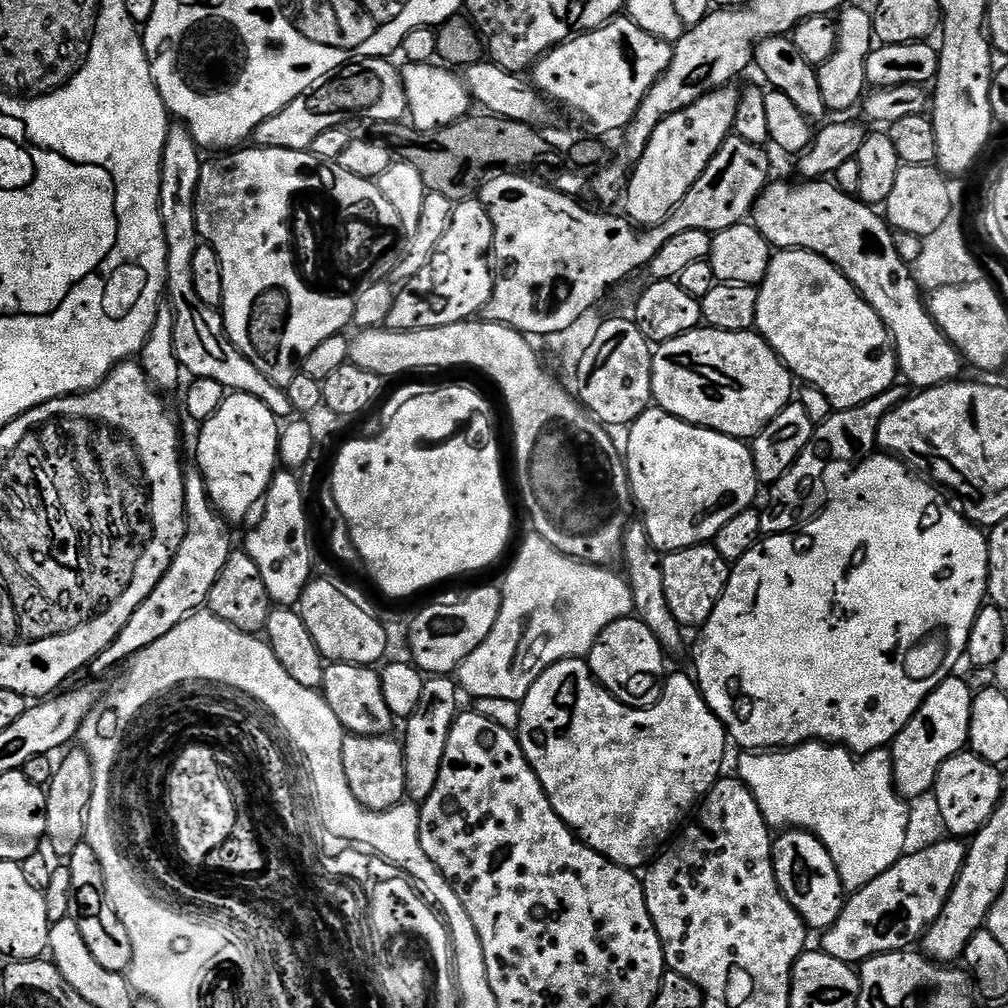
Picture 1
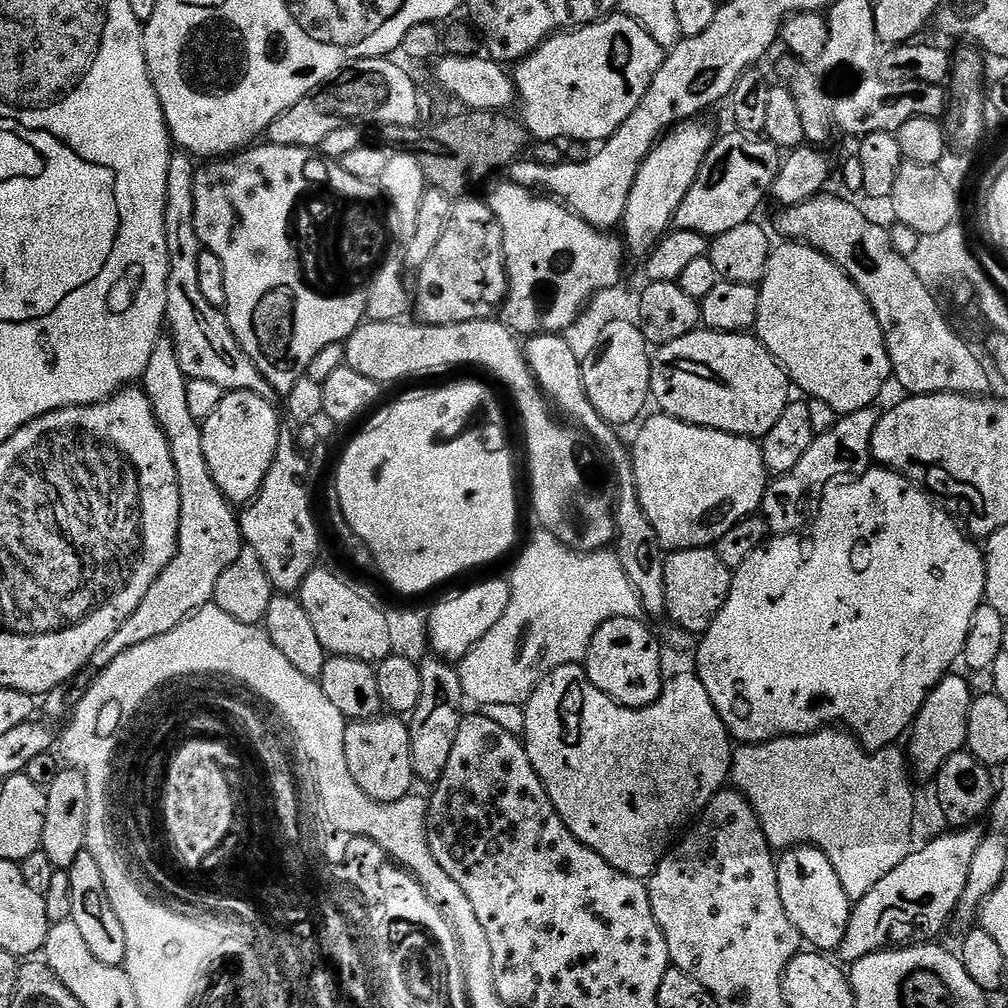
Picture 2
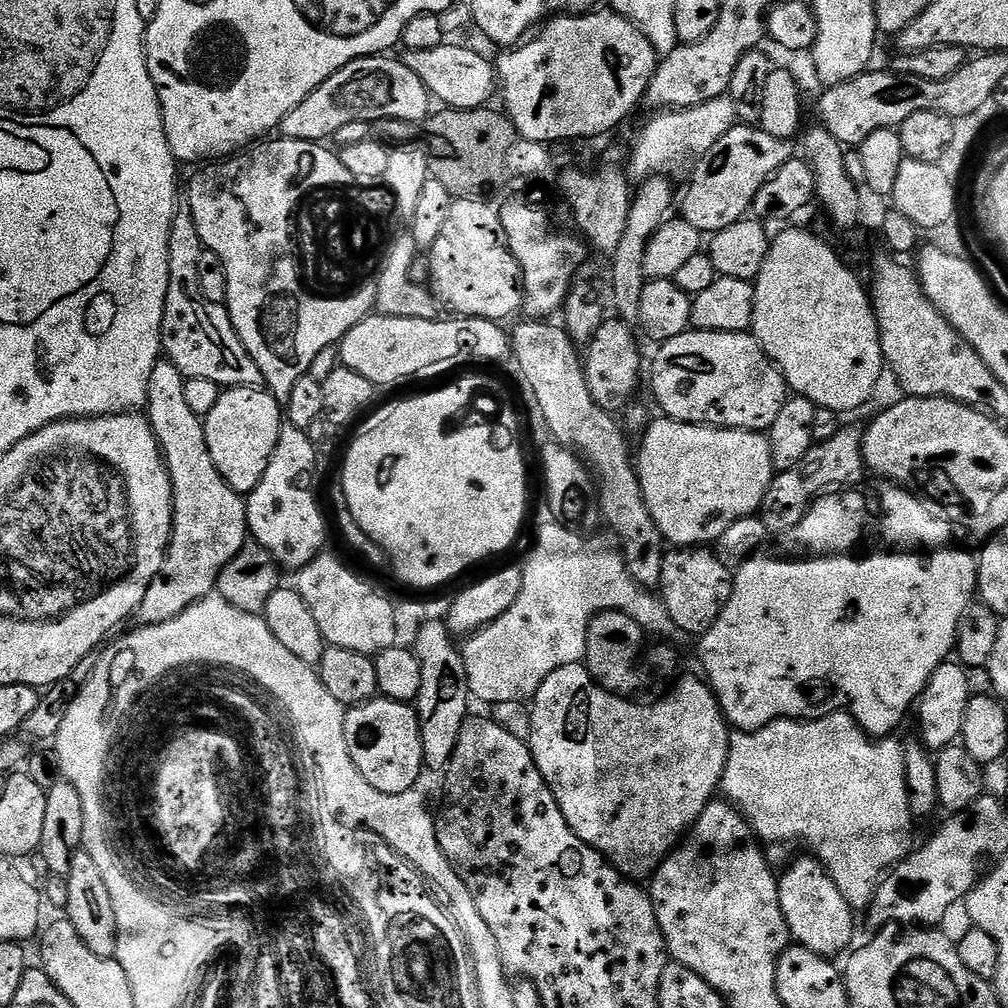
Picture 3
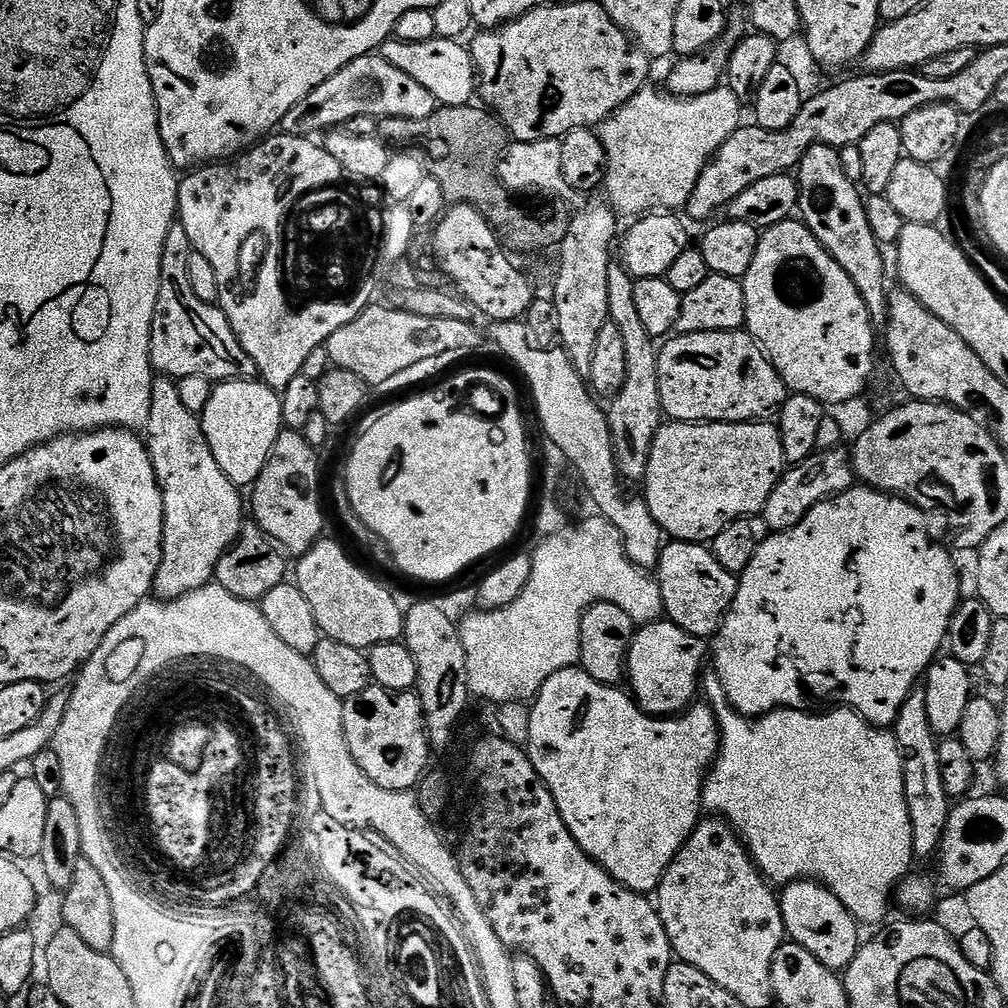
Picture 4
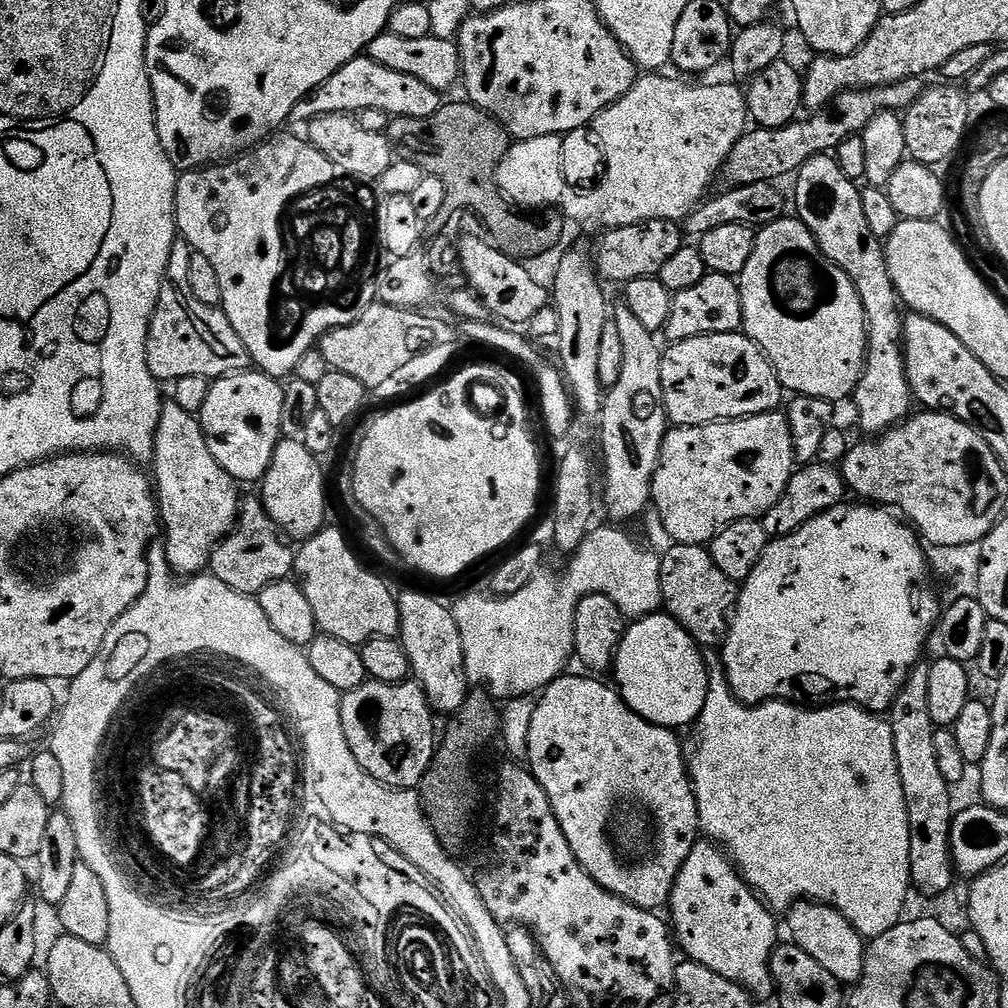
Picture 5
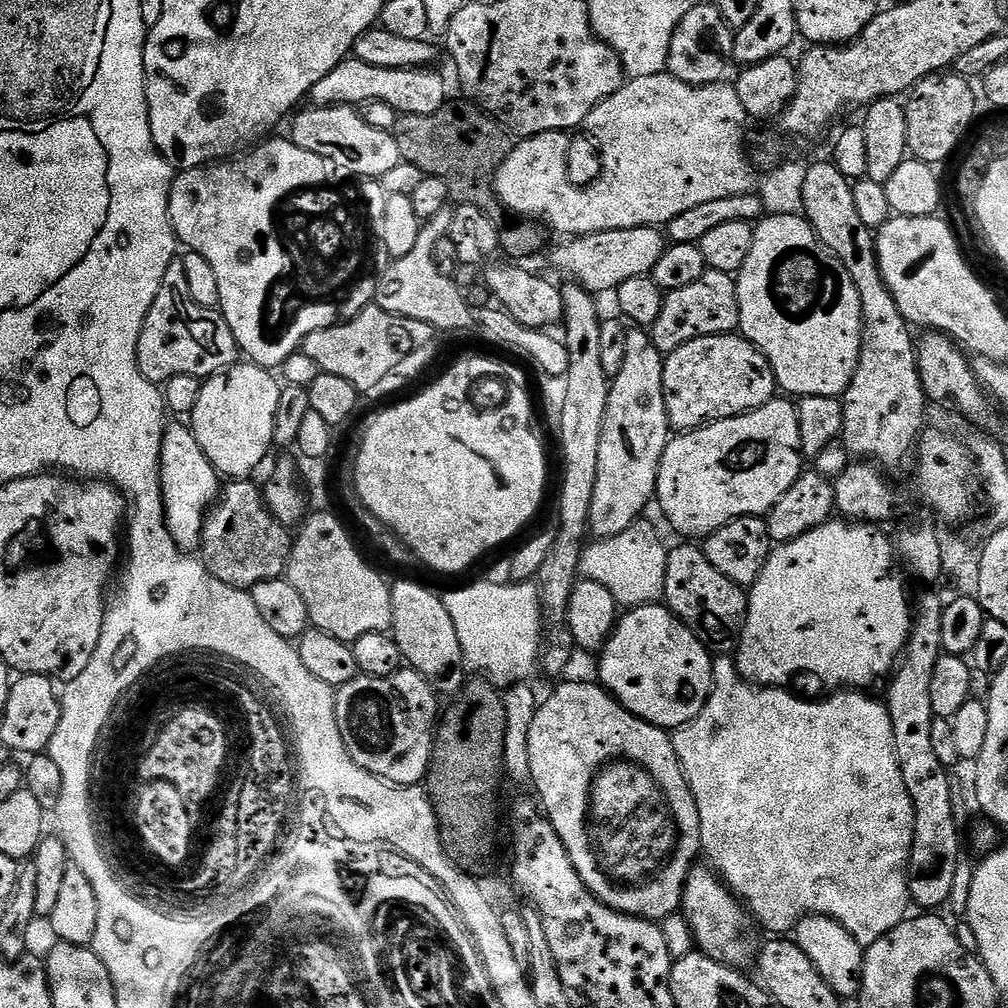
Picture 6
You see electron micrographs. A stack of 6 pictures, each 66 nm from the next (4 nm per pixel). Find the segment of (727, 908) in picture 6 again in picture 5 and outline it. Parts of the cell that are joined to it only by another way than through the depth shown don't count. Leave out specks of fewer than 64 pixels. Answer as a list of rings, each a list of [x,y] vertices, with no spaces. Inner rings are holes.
[[[697,839],[696,845],[690,850],[686,862],[682,862],[682,870],[678,870],[678,878],[674,878],[672,893],[666,905],[672,911],[670,928],[674,933],[677,945],[684,947],[689,961],[701,964],[714,974],[722,974],[730,982],[742,986],[753,997],[772,996],[772,952],[778,946],[776,940],[777,913],[773,912],[745,882],[735,864],[732,863],[727,851],[721,845],[707,839]]]

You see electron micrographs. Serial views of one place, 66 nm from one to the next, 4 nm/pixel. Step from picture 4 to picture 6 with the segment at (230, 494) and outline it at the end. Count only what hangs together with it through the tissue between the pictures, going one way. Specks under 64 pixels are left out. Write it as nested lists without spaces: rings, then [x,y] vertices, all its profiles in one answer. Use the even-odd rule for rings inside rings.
[[[184,422],[172,423],[165,427],[160,459],[164,521],[180,551],[192,554],[204,538],[204,520],[208,511],[220,499],[222,477],[210,458],[206,458],[206,450],[198,446],[198,438],[194,438],[191,427]]]

